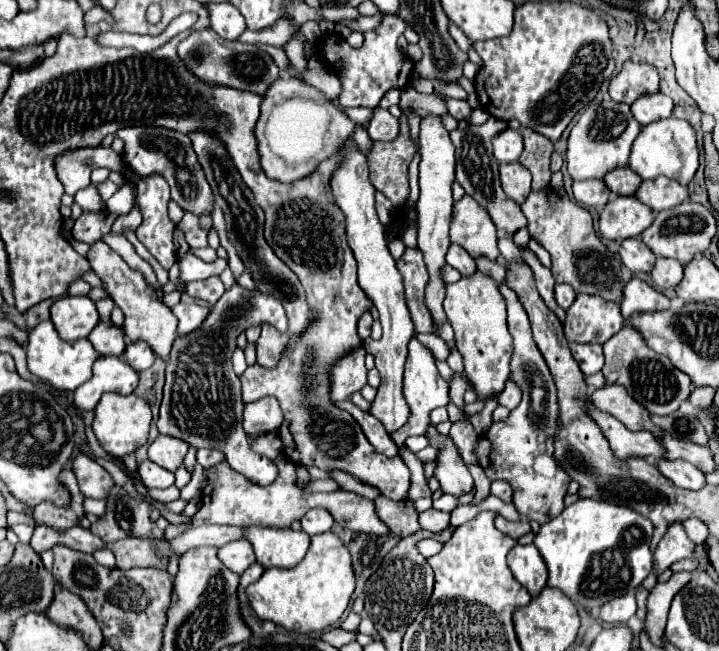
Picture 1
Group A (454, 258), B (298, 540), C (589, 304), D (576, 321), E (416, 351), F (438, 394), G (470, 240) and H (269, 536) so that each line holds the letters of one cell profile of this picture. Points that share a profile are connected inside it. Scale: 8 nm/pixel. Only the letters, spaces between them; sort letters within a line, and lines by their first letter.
A
B H
C D
E F
G

